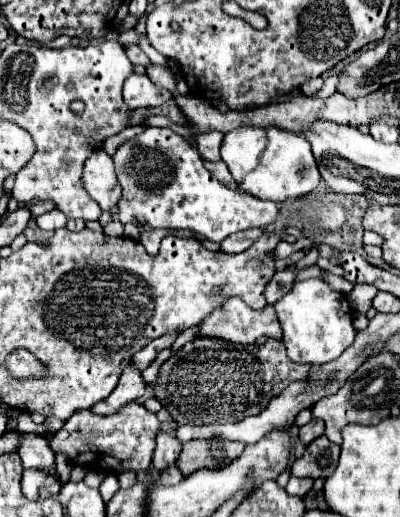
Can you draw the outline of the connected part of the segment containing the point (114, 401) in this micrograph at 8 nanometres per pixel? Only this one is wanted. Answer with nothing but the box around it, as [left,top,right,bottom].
[91,365,145,415]

